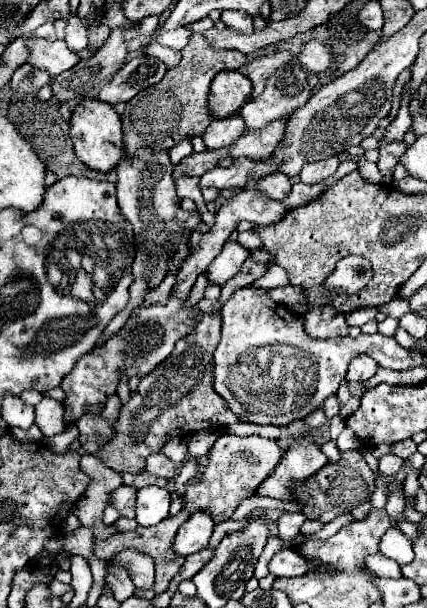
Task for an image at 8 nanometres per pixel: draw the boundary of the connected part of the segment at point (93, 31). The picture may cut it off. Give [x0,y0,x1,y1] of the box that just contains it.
[88,22,109,45]

